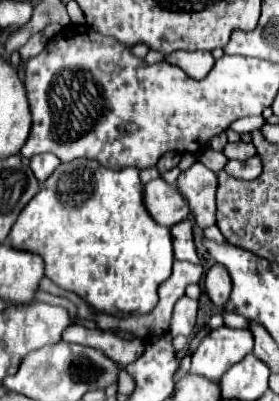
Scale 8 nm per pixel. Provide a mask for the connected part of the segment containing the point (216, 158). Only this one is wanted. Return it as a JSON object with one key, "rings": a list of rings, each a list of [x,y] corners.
{"rings":[[[203,150],[203,152],[199,154],[199,162],[203,162],[209,170],[219,172],[219,170],[223,170],[223,166],[225,166],[229,160],[227,160],[227,156],[223,156],[221,152],[215,152],[215,150]]]}

